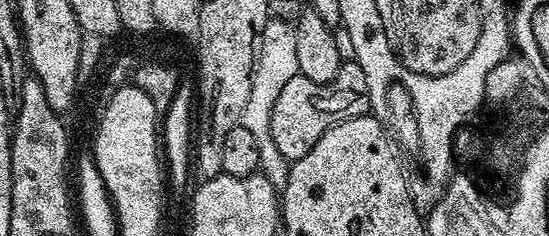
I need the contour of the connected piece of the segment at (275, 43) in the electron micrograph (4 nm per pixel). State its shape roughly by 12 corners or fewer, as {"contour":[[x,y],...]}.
{"contour":[[270,18],[239,124],[259,145],[259,170],[286,185],[289,162],[271,135],[272,106],[299,76],[289,21]]}

